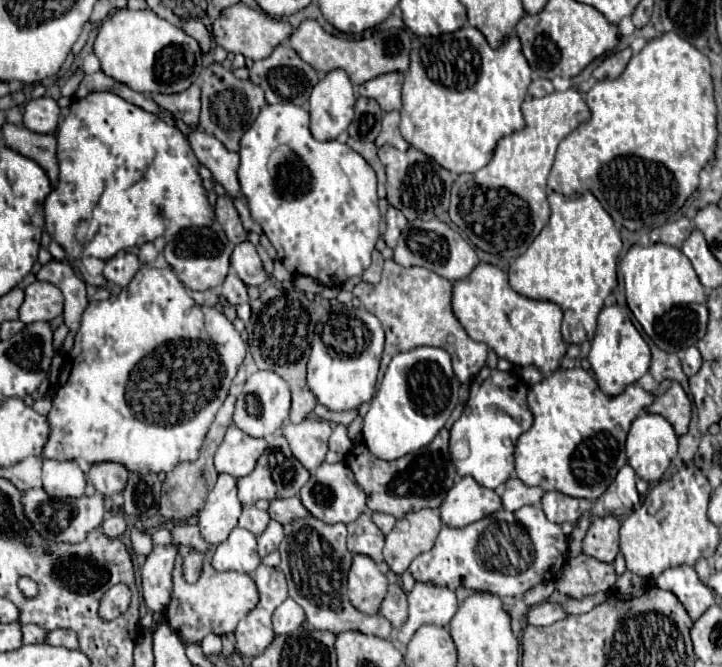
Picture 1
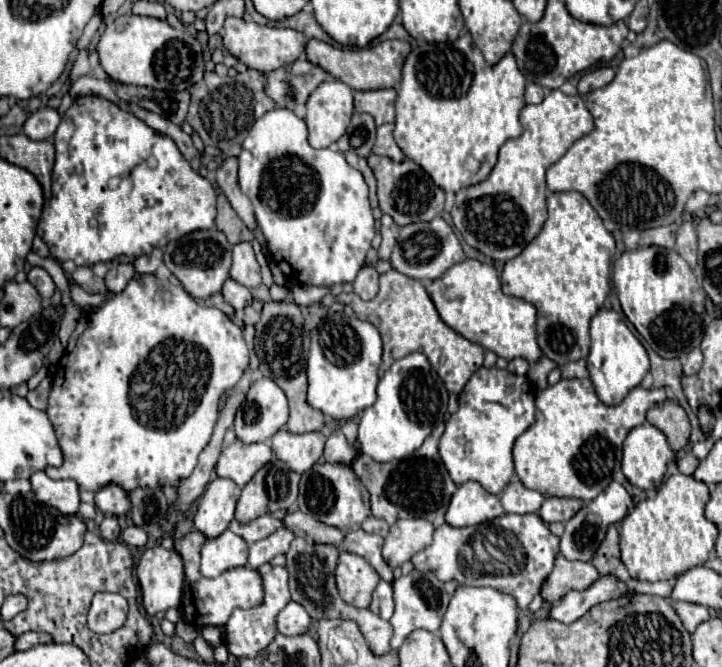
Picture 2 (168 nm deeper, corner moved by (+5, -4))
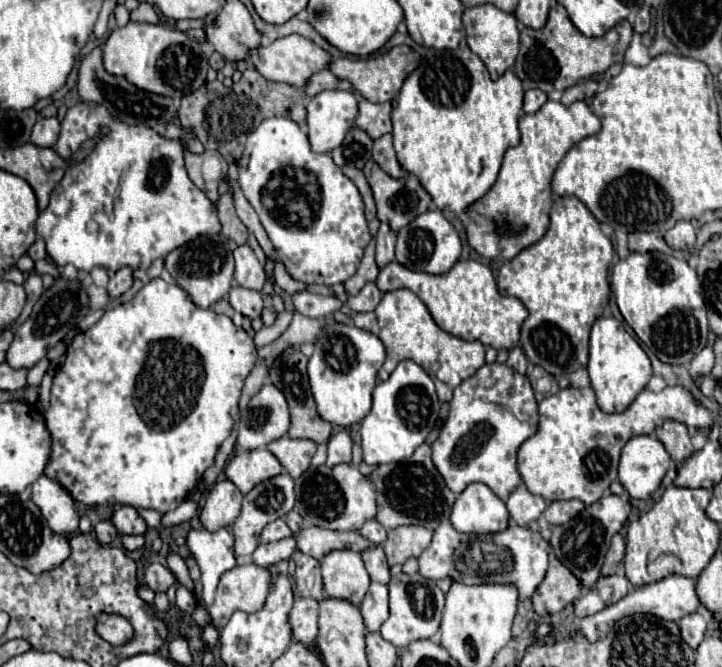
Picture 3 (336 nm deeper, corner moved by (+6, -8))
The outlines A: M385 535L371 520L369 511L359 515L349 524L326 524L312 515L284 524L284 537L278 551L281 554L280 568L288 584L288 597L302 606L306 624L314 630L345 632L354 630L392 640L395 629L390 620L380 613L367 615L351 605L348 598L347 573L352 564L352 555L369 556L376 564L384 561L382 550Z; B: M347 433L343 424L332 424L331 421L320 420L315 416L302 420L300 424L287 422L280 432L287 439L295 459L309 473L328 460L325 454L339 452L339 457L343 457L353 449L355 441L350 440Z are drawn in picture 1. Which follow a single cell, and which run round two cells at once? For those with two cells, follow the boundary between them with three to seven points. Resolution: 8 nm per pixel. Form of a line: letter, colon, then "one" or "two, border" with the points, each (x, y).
A: two, border (346, 524), (347, 535), (345, 544), (352, 554)
B: two, border (333, 424), (327, 441), (327, 449), (330, 452)

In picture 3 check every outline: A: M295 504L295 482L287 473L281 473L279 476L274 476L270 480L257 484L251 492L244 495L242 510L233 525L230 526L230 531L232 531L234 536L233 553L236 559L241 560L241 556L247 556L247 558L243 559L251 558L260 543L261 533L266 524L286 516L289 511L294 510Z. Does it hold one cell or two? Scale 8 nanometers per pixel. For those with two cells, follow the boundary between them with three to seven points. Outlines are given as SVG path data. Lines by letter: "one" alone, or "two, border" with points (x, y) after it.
A: one

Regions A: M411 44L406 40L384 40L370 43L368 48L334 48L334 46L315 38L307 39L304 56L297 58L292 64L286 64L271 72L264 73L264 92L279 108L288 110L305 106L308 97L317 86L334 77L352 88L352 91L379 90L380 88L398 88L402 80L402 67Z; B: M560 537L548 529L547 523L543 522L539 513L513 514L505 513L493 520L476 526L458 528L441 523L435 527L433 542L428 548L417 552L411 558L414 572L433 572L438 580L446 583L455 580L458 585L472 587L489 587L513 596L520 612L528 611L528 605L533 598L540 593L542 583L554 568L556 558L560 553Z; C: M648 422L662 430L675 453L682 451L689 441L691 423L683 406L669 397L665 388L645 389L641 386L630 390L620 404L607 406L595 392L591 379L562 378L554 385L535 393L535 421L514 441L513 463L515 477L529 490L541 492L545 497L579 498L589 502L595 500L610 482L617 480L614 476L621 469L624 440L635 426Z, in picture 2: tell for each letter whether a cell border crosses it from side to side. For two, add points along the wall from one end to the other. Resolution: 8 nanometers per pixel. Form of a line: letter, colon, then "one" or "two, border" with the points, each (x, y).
A: two, border (304, 55), (312, 63), (319, 65), (329, 76)
B: one
C: two, border (669, 397), (655, 404), (645, 414), (647, 421)

